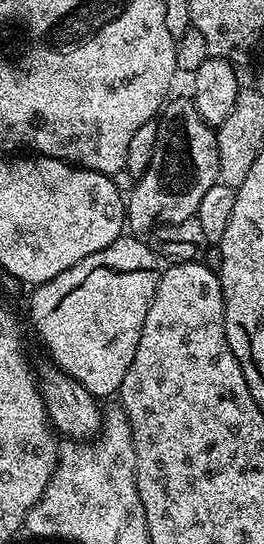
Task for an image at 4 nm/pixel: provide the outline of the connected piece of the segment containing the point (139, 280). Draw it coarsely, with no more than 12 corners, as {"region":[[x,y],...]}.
{"region":[[141,241],[36,285],[50,361],[120,393],[163,271]]}

